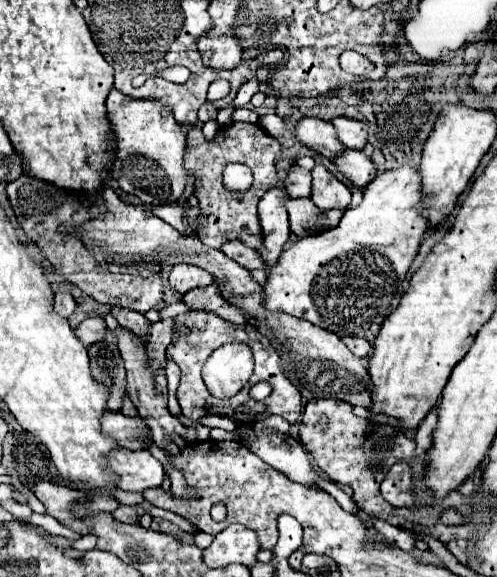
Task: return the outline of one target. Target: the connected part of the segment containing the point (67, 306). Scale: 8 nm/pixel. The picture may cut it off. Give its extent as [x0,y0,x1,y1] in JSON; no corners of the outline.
[54,294,76,318]

